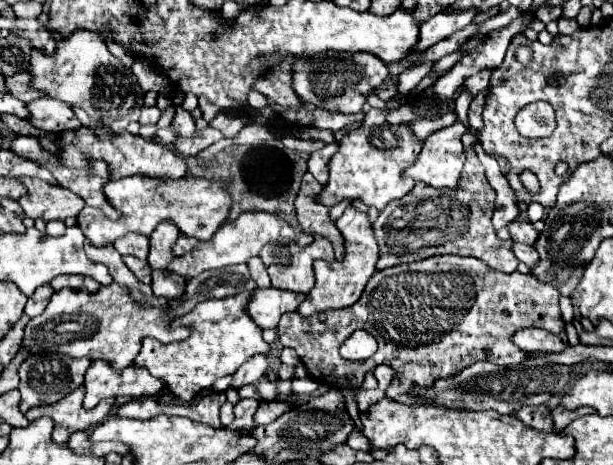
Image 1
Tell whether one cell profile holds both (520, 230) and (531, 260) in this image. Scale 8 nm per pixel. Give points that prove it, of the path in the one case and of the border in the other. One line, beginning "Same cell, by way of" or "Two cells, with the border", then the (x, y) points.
Two cells, with the border (512, 242), (525, 243), (526, 245), (531, 245), (532, 247), (535, 247)

